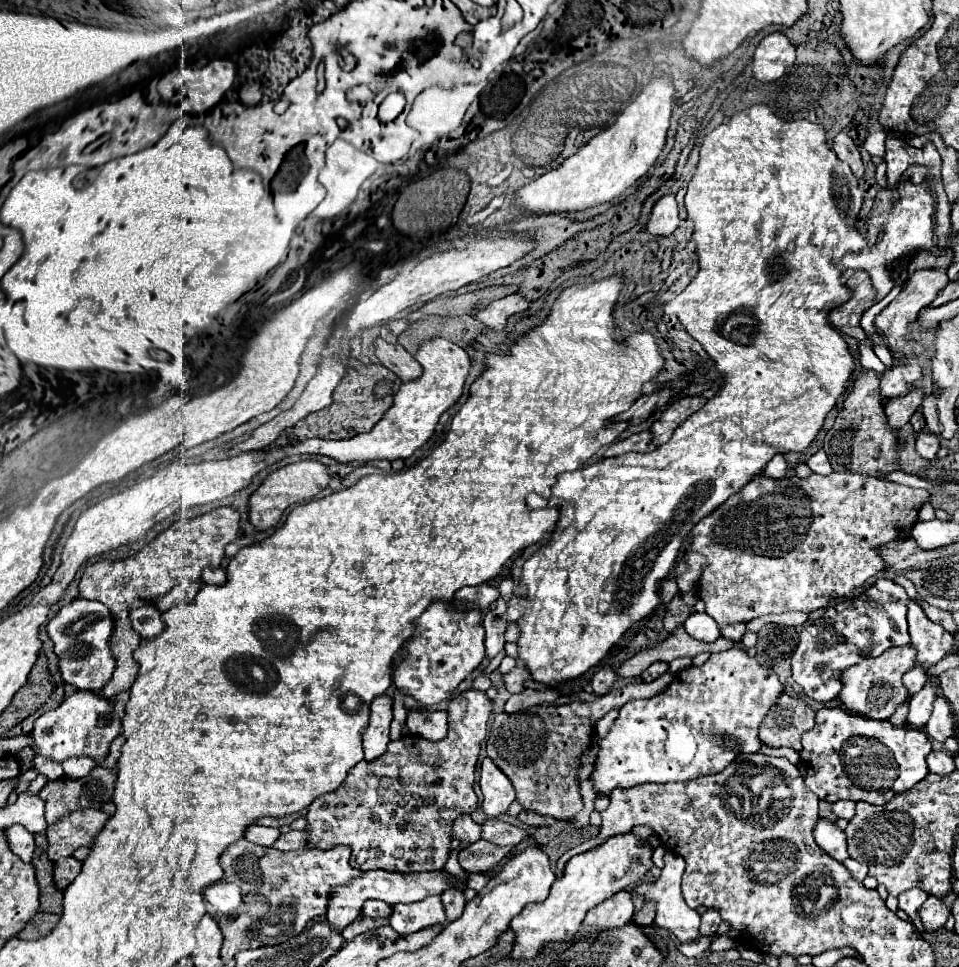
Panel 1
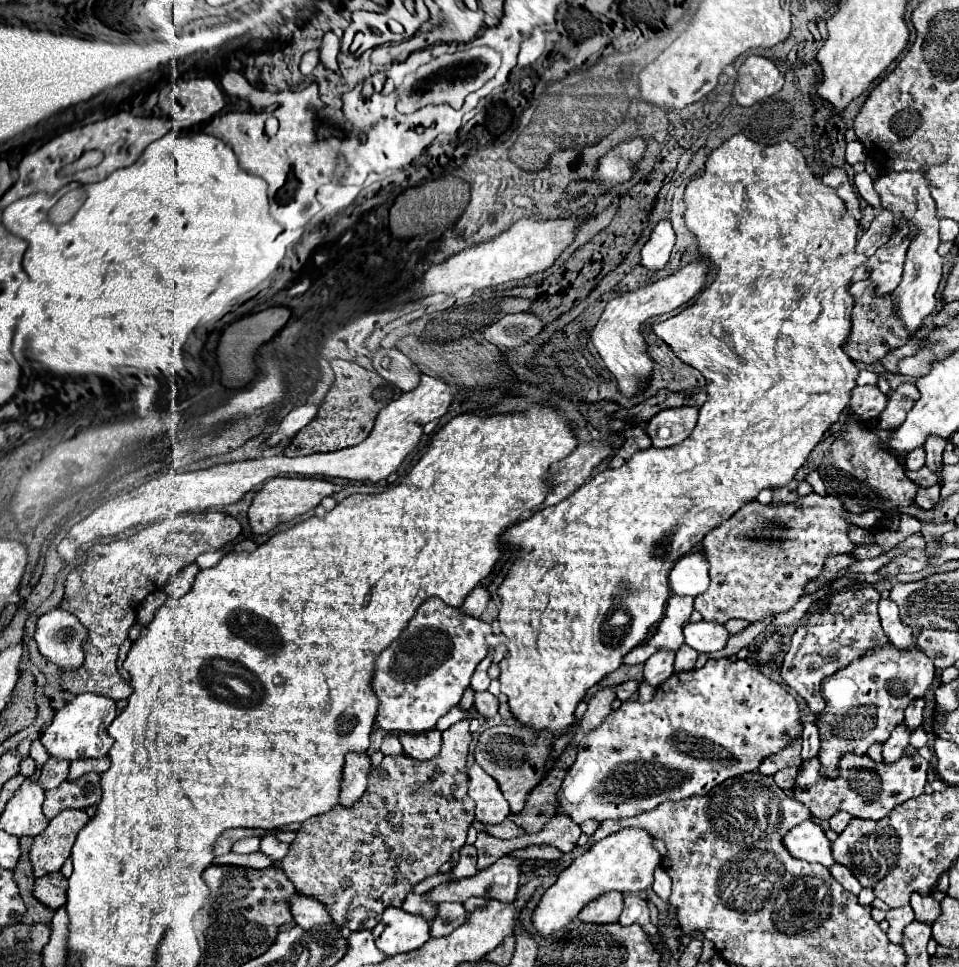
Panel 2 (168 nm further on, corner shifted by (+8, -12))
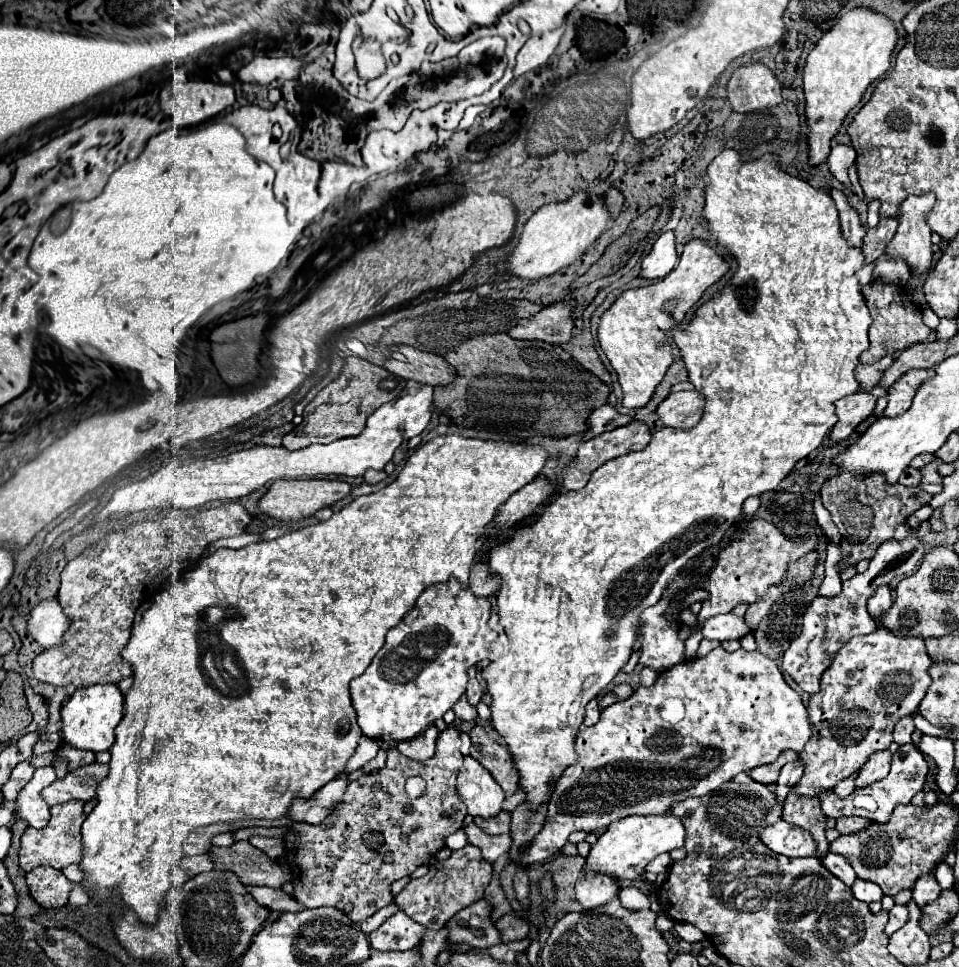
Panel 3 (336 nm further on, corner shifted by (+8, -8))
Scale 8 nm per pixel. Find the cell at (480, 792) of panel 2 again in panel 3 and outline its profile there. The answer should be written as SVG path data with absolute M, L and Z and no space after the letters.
M465 756L465 762L459 770L457 792L467 806L467 812L481 818L491 818L499 814L505 800L501 786L491 778L489 770L485 770L471 756Z

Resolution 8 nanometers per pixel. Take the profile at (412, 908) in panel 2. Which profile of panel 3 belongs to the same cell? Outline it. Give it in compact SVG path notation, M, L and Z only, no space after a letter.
M467 844L463 850L453 852L449 860L435 862L433 867L433 872L429 870L421 878L413 878L395 896L395 902L403 912L407 912L415 922L423 924L427 930L441 930L447 918L483 898L483 890L491 880L491 864L481 858L481 850L477 846Z

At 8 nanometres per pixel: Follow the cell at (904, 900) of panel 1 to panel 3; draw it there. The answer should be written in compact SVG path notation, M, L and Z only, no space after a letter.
M895 904L891 910L889 910L889 922L885 926L885 932L891 936L893 932L897 932L905 922L907 922L907 916L909 916L909 910L907 906L899 906Z

